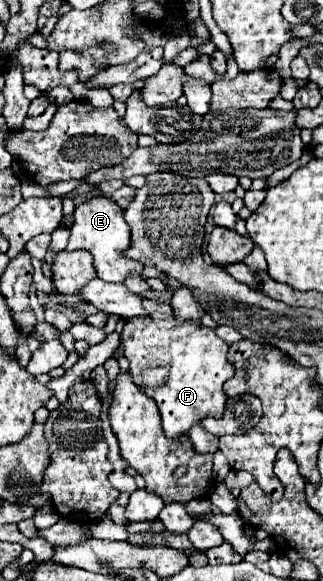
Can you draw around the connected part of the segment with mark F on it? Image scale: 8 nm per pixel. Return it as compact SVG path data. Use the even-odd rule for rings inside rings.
M145 299L149 317L135 317L123 329L125 357L131 363L131 377L147 397L151 397L161 413L163 429L169 439L187 435L189 429L205 417L223 417L227 395L223 383L233 377L233 365L227 361L229 345L215 335L213 329L191 325L191 321L175 321L171 305Z

